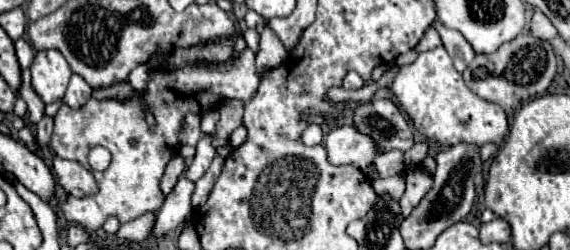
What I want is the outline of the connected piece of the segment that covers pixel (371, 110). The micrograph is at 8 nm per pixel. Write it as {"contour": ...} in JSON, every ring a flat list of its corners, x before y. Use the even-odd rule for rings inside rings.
{"contour":[[373,99,359,105,355,109,353,123,379,143,379,151,409,151,415,143,407,119,391,99]]}

